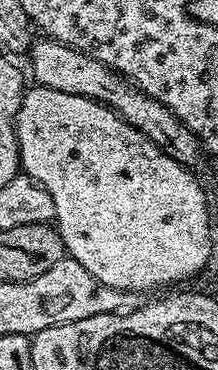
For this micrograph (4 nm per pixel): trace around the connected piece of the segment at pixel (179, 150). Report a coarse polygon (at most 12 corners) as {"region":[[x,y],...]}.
{"region":[[51,39],[33,40],[36,85],[110,107],[178,163],[197,137],[115,69]]}

